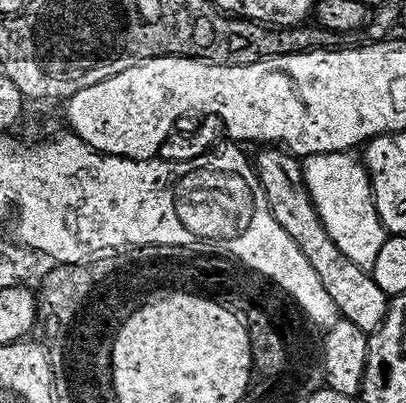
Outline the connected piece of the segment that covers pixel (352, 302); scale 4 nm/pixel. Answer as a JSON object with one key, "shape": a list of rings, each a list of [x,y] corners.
{"shape":[[[264,146],[257,152],[260,153],[254,156],[256,175],[260,177],[264,197],[268,200],[278,226],[282,226],[282,230],[286,230],[286,234],[294,238],[298,250],[306,254],[306,262],[314,266],[322,286],[326,286],[326,294],[334,298],[337,313],[343,319],[354,322],[358,330],[369,334],[375,333],[383,325],[384,315],[390,307],[388,293],[383,292],[378,282],[372,280],[371,271],[350,262],[350,258],[346,258],[346,254],[342,254],[342,250],[334,246],[334,238],[326,234],[326,226],[318,218],[316,208],[304,185],[301,161],[279,146]]]}

